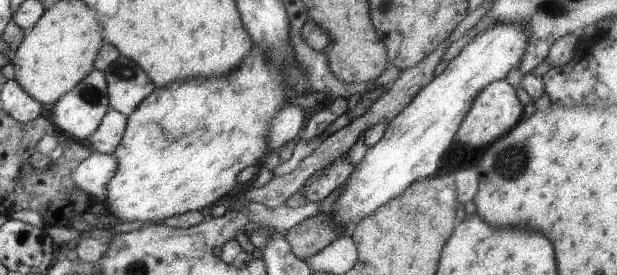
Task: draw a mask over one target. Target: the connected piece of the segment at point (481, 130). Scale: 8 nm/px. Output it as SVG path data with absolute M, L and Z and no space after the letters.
M505 79L492 81L472 100L472 105L460 122L453 139L470 147L484 149L506 135L523 115L523 105L517 96L517 90Z

